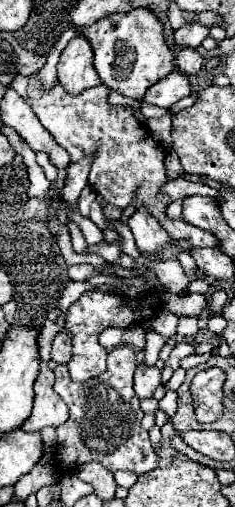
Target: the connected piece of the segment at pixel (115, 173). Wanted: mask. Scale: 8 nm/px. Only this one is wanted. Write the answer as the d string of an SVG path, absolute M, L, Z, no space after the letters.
M29 76L27 86L27 102L31 104L35 116L49 130L55 142L69 152L71 162L95 152L95 160L89 172L89 184L95 192L101 194L101 200L105 204L117 204L121 208L127 208L127 204L133 200L137 202L137 206L147 204L147 208L151 208L151 214L163 224L171 238L187 240L191 246L219 248L219 242L209 232L195 228L185 220L175 222L165 218L169 200L165 196L159 196L159 188L169 180L163 166L163 148L155 144L155 140L151 140L147 128L135 120L131 108L109 106L107 96L109 88L103 84L87 88L85 92L75 96L65 92L59 82L55 82L51 88L43 88L37 76Z

